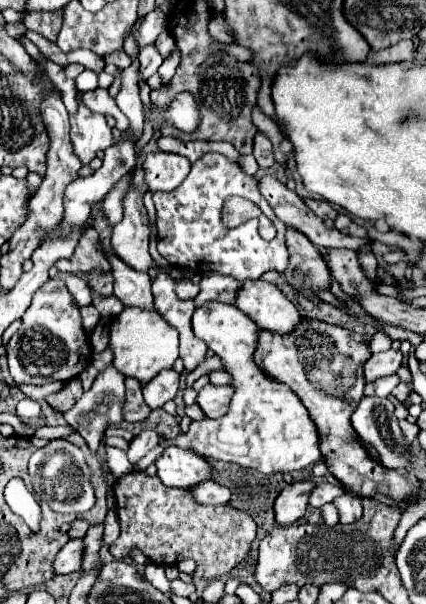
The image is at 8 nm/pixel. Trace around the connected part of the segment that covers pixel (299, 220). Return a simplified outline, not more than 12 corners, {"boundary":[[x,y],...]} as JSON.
{"boundary":[[271,175],[259,193],[313,245],[357,251],[365,239],[327,229],[295,191]]}

